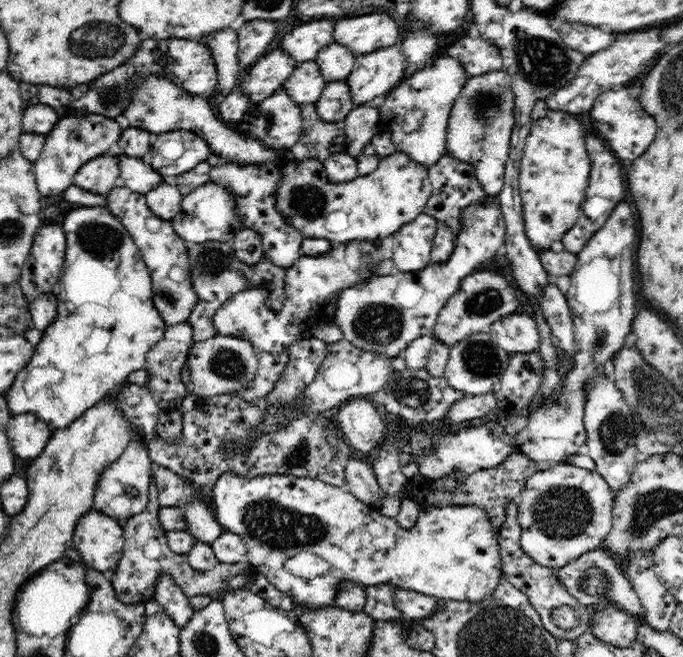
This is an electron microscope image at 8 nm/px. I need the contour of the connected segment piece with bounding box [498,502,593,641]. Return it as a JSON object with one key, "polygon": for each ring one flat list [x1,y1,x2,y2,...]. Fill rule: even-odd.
{"polygon":[[508,502,506,504,506,512,502,526,498,528,499,531,499,545,500,558,502,559,503,570,502,575,507,576,508,582,515,586,518,590,523,591,524,594,533,603,535,609,538,611,543,625,548,629,548,632,555,636,557,640,574,641,581,634,589,632,591,628,591,620,593,612,589,607,580,604,574,596,572,596,566,587,562,586,555,576,556,570,546,568,538,564,533,558,530,558,523,550,520,544,521,526,516,520,518,514,518,504,515,502],[568,604,579,610,582,620,581,623,571,629,560,629,552,623,550,613,553,608]]}

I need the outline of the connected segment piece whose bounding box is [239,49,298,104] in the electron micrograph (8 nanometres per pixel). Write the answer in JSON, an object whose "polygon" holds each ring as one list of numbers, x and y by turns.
{"polygon":[[284,49,271,51,252,65,248,74,243,76,239,85,240,91,252,104,256,104,275,90,283,88,284,82,297,64]]}

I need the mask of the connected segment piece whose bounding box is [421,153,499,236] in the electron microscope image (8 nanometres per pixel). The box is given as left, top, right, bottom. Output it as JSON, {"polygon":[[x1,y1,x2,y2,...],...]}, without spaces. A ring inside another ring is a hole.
{"polygon":[[446,153,435,165,428,168,429,181,432,183,432,196,428,199,428,210,422,209,422,214,430,214,436,220,448,225,453,236,459,236,464,230,462,227,462,214,466,208,482,206,482,204,498,204,498,195,488,195,483,190,482,183,477,181,475,169,472,165,464,164]]}

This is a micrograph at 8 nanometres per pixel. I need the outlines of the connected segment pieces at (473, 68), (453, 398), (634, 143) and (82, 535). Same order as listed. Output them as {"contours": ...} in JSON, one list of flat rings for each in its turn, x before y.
{"contours":[[[462,37,448,48,448,56,460,61,468,78,502,69,500,49,482,37]],[[405,369,394,371,394,375,390,378,388,384,382,390,369,395,368,398,384,413,389,412,394,416,401,416,410,426,414,426,441,420,449,407,465,396,465,392,452,388,444,377,430,377,430,374,423,369]],[[626,88,608,89,596,97,588,111,590,128,608,145,608,148,623,162,636,160,654,140,658,130,656,120,644,114,644,108,636,98,632,98]],[[92,508,76,524,73,546,84,566,95,567,104,576,111,576,123,556,123,534,122,522]]]}

